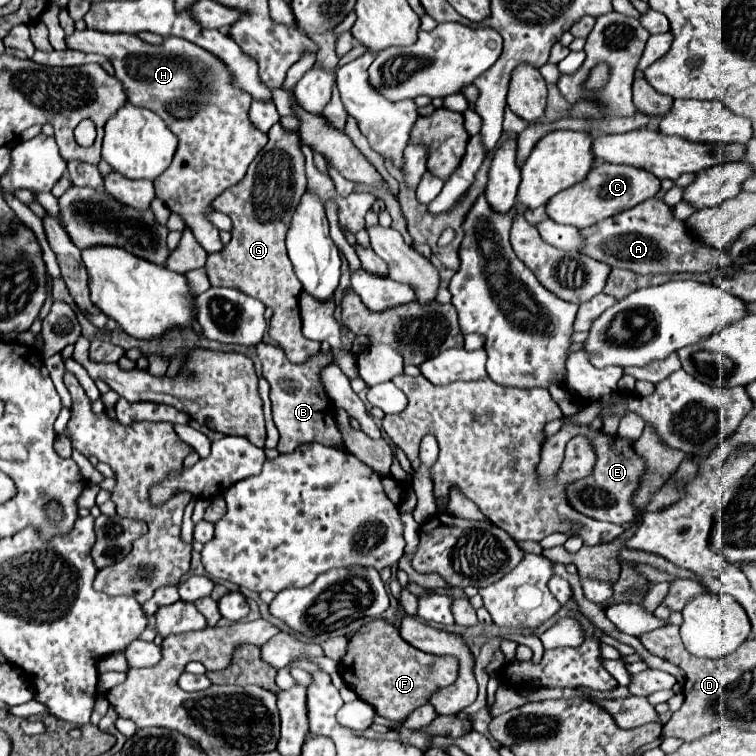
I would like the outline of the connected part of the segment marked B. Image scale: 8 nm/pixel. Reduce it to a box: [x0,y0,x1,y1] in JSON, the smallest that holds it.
[257,344,343,454]

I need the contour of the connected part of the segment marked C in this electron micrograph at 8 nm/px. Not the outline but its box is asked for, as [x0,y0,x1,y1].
[547,164,661,228]

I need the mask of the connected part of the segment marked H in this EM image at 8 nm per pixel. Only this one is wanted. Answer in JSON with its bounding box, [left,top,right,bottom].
[67,30,267,254]

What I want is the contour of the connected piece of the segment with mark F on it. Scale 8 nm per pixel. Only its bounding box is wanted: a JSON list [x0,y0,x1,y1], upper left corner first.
[339,620,459,722]

